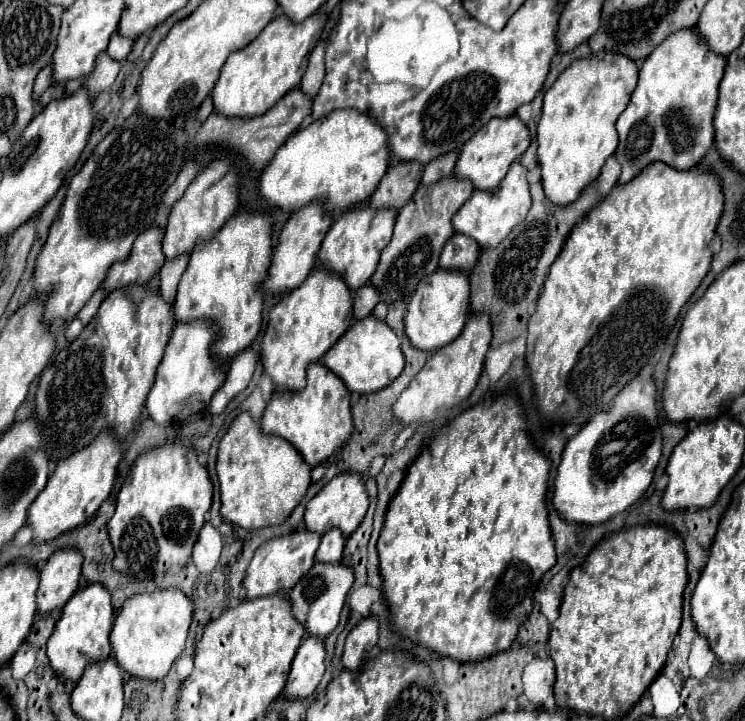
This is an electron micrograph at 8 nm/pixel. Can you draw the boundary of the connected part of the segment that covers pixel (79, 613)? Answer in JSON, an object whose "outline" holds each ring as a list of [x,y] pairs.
{"outline":[[[88,585],[80,591],[76,591],[72,595],[72,599],[66,603],[66,607],[62,609],[62,615],[54,627],[54,633],[48,639],[46,655],[48,655],[50,667],[54,669],[54,673],[60,679],[76,685],[78,679],[82,677],[84,669],[90,663],[108,659],[112,653],[110,639],[108,639],[112,623],[114,623],[114,607],[110,603],[108,591],[104,591],[104,587]]]}

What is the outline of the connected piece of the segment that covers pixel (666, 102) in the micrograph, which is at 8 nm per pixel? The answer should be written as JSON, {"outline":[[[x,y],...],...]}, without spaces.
{"outline":[[[676,31],[644,61],[638,87],[624,113],[618,117],[616,129],[620,145],[616,159],[622,165],[618,183],[628,183],[654,161],[664,161],[676,169],[692,169],[714,145],[714,107],[718,99],[718,83],[726,59],[712,55],[708,47],[700,47],[696,31]]]}

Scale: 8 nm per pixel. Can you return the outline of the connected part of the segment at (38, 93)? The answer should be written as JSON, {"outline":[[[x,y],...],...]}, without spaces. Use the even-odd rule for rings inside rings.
{"outline":[[[45,67],[40,70],[38,73],[34,87],[33,87],[33,99],[34,105],[36,105],[36,109],[42,109],[42,105],[40,105],[40,97],[42,97],[42,93],[48,89],[51,84],[51,76],[52,76],[52,67]]]}

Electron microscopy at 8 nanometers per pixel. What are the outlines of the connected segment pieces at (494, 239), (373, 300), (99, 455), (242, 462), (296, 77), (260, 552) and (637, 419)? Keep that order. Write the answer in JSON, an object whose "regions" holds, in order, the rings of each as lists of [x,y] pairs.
{"regions":[[[[516,161],[516,163],[512,163],[510,171],[506,173],[502,183],[494,191],[474,191],[472,197],[462,205],[462,209],[452,219],[456,233],[476,239],[480,243],[480,247],[484,247],[484,249],[500,245],[502,239],[508,237],[508,233],[526,219],[528,209],[532,205],[526,173],[528,173],[528,169],[524,169],[524,165],[520,161]]],[[[364,285],[360,287],[360,291],[354,291],[354,319],[358,321],[372,315],[372,309],[376,307],[378,301],[380,301],[378,291],[372,285]]],[[[102,435],[96,443],[90,443],[84,451],[70,455],[68,459],[60,461],[48,479],[46,487],[40,491],[36,501],[30,505],[28,511],[28,525],[34,531],[32,543],[46,543],[56,539],[58,535],[72,531],[90,519],[96,517],[100,505],[108,499],[114,489],[116,481],[116,467],[122,457],[120,443],[112,439],[112,435]]],[[[240,413],[222,437],[216,469],[222,499],[220,515],[226,523],[242,529],[282,525],[310,487],[310,465],[298,449],[282,437],[260,433],[260,425],[248,413]]],[[[284,15],[270,21],[252,43],[234,51],[222,65],[220,77],[212,89],[216,113],[224,117],[258,117],[282,99],[282,95],[298,87],[306,65],[304,61],[320,41],[318,37],[324,25],[326,19],[322,15],[312,15],[302,23],[292,23]]],[[[294,531],[290,535],[284,537],[276,537],[266,541],[264,545],[260,545],[246,569],[244,575],[244,589],[246,589],[246,597],[254,599],[254,597],[264,597],[264,595],[272,595],[272,593],[288,593],[292,591],[292,587],[310,571],[310,567],[314,565],[314,553],[316,547],[320,543],[320,535],[312,533],[312,531]]],[[[632,379],[608,411],[594,415],[566,443],[554,479],[554,507],[568,523],[600,525],[622,513],[642,497],[662,455],[662,437],[656,419],[656,385],[652,379]]]]}

